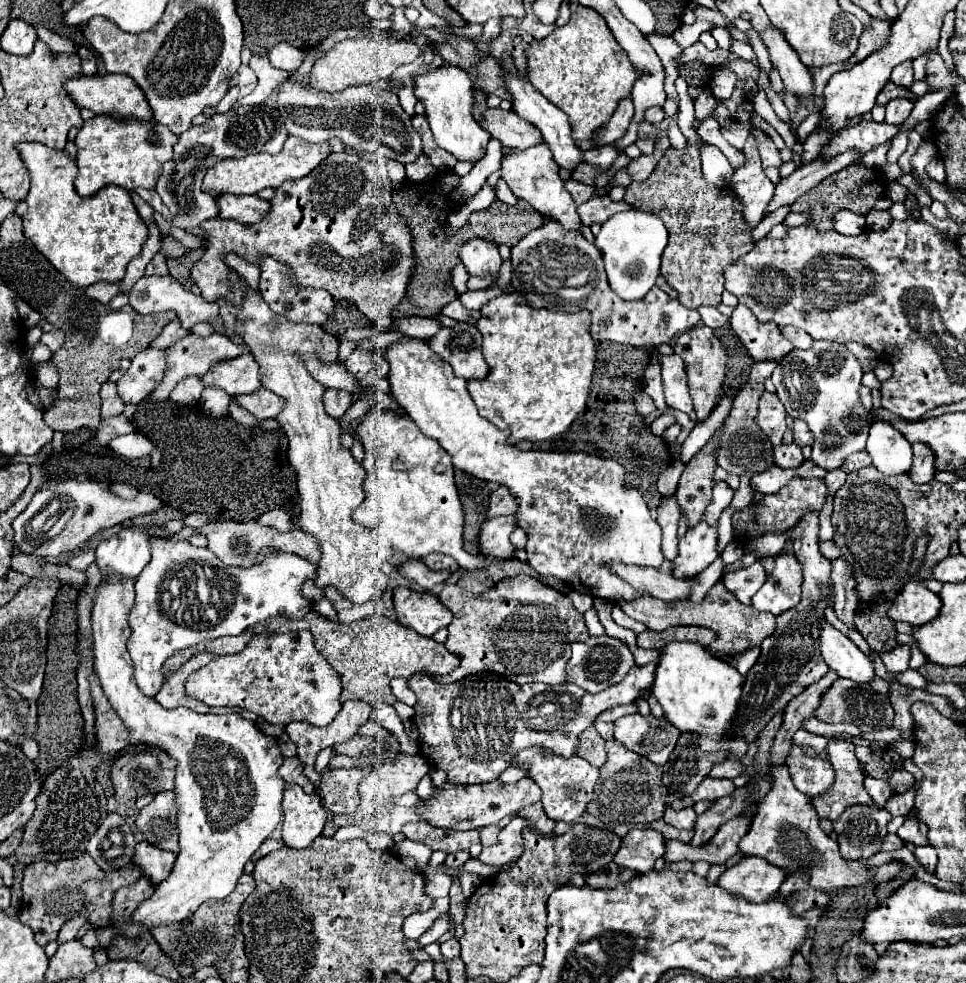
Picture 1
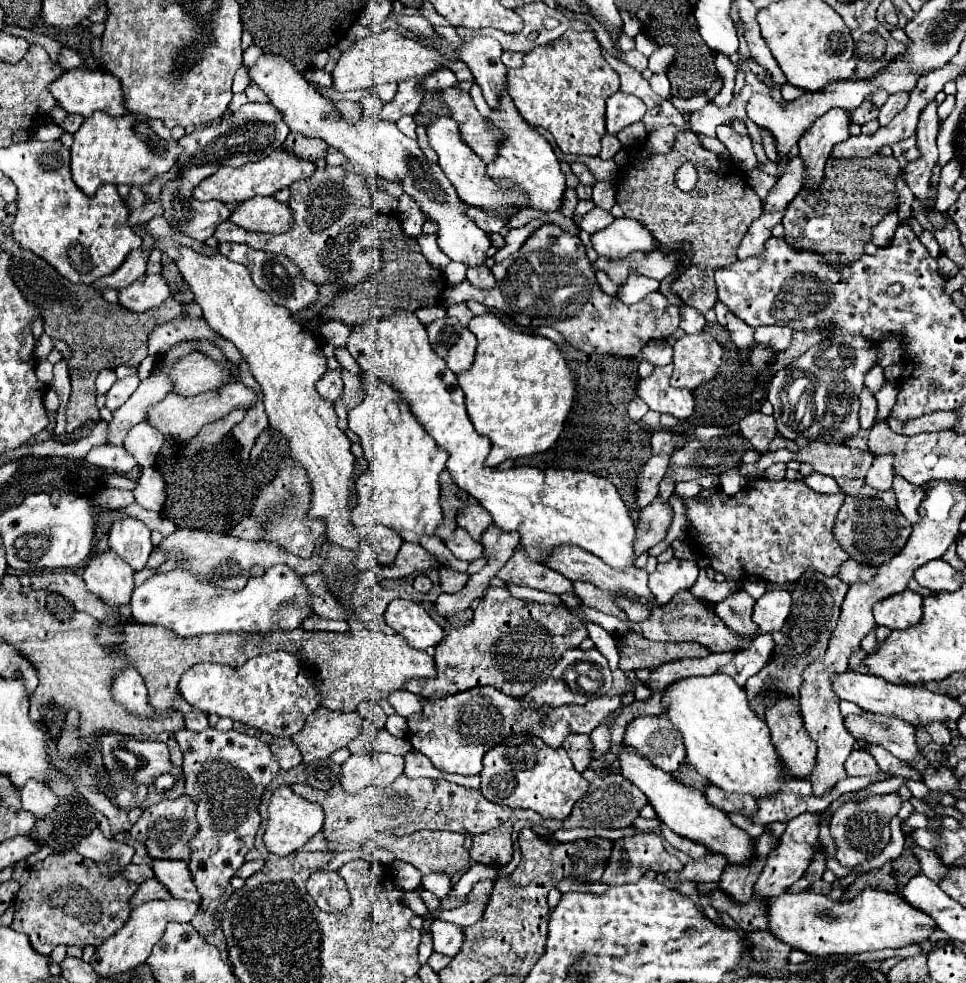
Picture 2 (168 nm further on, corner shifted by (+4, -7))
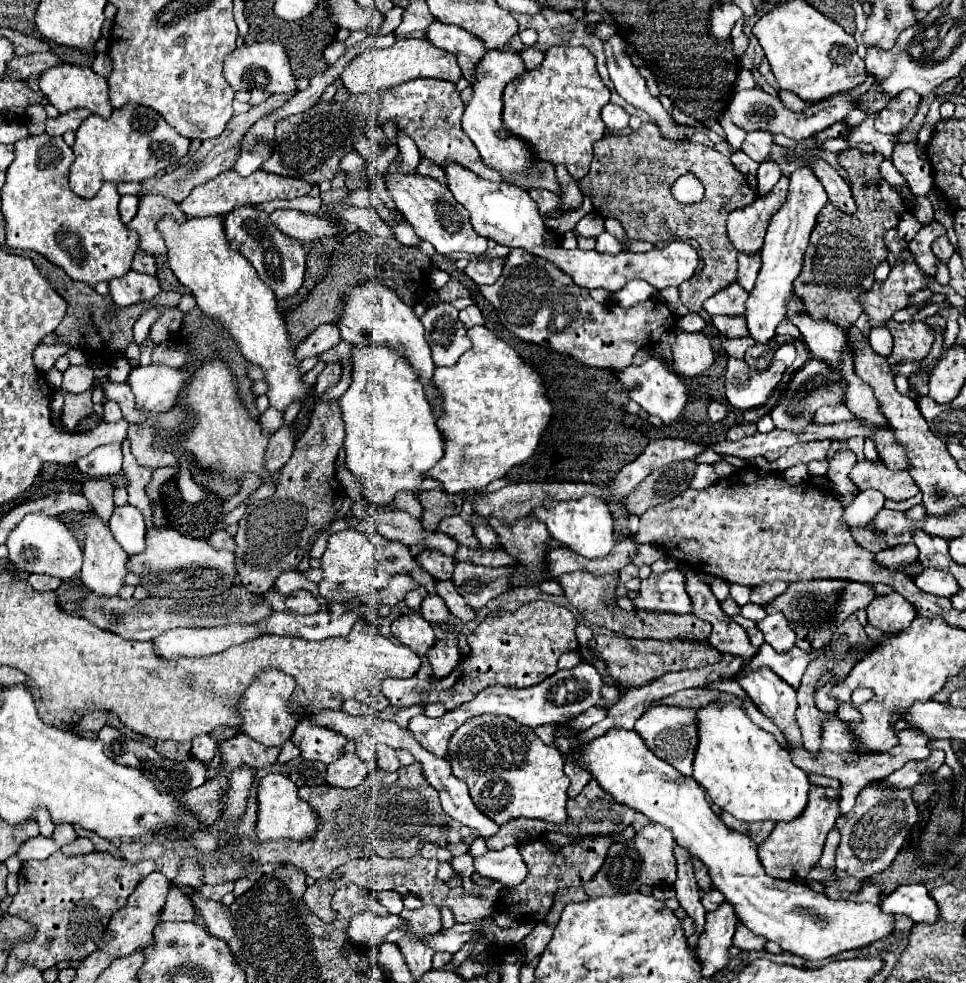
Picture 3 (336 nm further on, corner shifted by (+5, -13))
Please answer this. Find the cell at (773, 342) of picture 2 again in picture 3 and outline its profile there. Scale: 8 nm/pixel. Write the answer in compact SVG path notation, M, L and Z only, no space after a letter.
M746 336L746 338L736 338L736 340L724 340L724 350L726 350L728 356L740 360L740 356L742 356L748 348L752 348L754 344L756 344L756 342L750 340L750 336Z

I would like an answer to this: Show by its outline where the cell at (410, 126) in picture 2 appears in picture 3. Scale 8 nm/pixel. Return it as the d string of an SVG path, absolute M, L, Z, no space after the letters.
M402 132L398 134L398 156L396 156L396 162L398 162L398 168L404 172L416 172L416 166L420 162L420 154L416 150L416 144L412 140L408 140L408 136L402 136Z

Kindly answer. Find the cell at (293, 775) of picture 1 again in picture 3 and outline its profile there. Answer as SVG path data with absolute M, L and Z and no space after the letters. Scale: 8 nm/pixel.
M422 764L400 766L396 772L384 772L382 768L370 770L366 780L352 790L334 786L302 786L300 798L318 814L318 830L308 840L278 840L260 842L248 854L248 862L254 864L286 864L302 870L306 876L318 880L354 858L388 856L388 858L412 858L418 852L420 842L434 842L452 852L452 856L466 854L478 832L466 828L446 816L440 806L438 792L432 788L424 774Z

